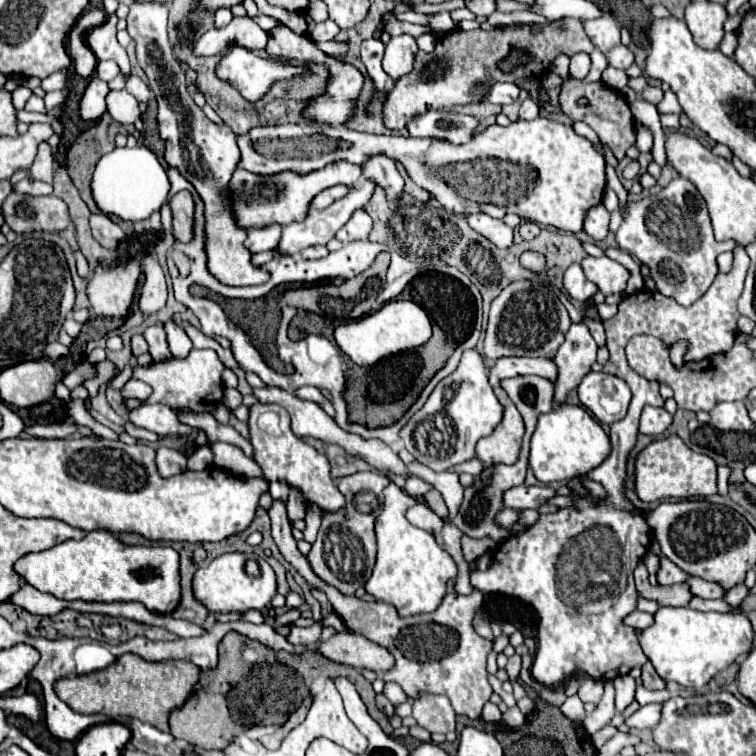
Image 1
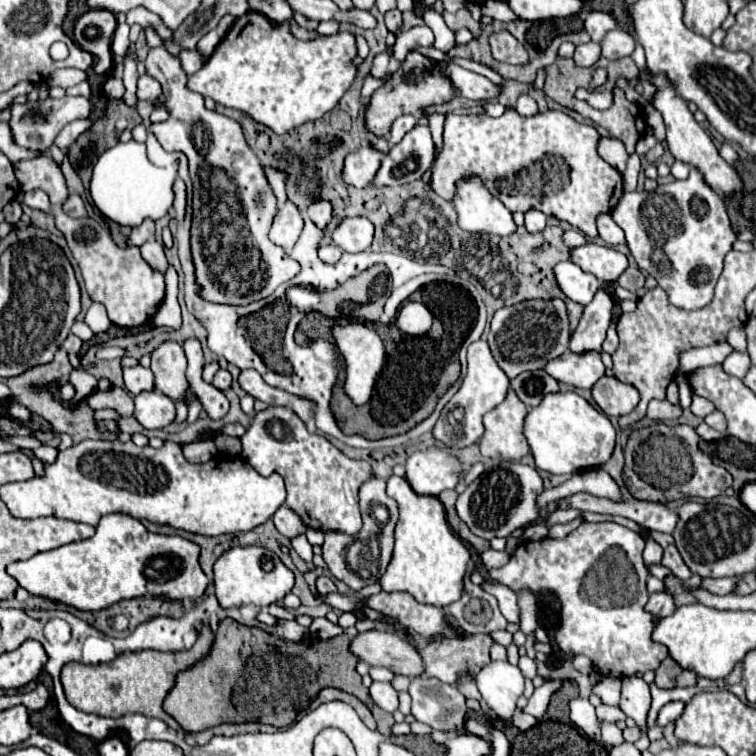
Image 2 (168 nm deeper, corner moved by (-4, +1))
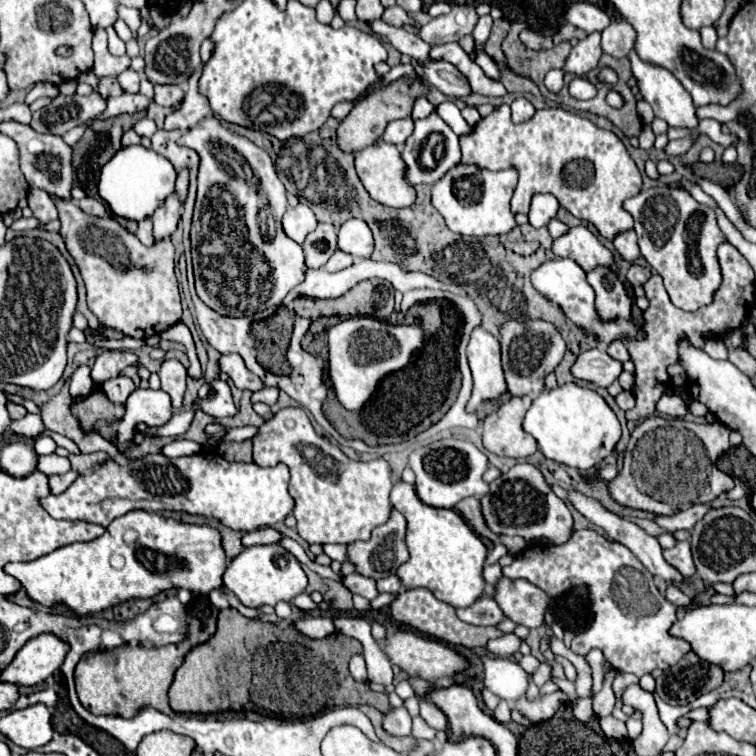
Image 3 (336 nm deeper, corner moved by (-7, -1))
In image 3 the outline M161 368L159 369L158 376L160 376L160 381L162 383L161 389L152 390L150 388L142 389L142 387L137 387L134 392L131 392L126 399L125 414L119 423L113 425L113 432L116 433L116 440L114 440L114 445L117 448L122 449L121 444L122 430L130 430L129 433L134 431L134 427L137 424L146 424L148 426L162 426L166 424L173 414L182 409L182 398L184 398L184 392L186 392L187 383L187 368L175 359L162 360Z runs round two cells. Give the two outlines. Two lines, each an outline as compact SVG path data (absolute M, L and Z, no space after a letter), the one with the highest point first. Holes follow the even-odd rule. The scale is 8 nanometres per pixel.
M175 359L162 360L161 368L158 376L162 383L161 389L171 398L172 409L180 411L182 409L182 398L186 392L187 383L187 368Z
M137 387L126 399L125 414L119 423L113 425L113 432L116 433L114 445L122 449L122 430L134 431L137 424L148 426L162 426L166 424L176 411L172 409L171 398L162 389L152 390Z

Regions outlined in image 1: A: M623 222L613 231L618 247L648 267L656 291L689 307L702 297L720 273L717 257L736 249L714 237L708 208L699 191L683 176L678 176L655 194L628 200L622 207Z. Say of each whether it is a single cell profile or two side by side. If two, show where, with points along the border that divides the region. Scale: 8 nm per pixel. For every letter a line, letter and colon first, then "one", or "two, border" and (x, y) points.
A: one

